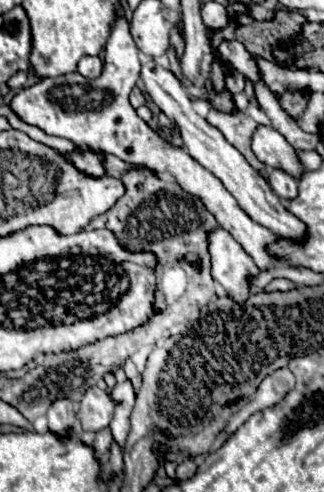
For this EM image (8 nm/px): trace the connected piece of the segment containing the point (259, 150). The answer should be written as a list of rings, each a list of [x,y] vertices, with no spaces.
[[[263,125],[257,127],[251,137],[251,149],[255,157],[267,167],[283,169],[297,179],[303,173],[301,163],[295,157],[295,149],[273,127],[263,127]]]

